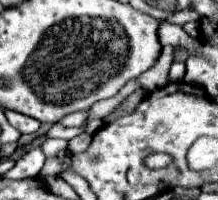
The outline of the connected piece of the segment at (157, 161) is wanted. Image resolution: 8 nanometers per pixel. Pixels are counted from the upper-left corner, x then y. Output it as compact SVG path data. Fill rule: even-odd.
M155 152L155 154L151 154L151 156L145 158L145 166L151 168L151 170L155 170L155 168L157 170L159 168L167 168L171 162L173 162L173 158L169 154L163 154L163 152Z

